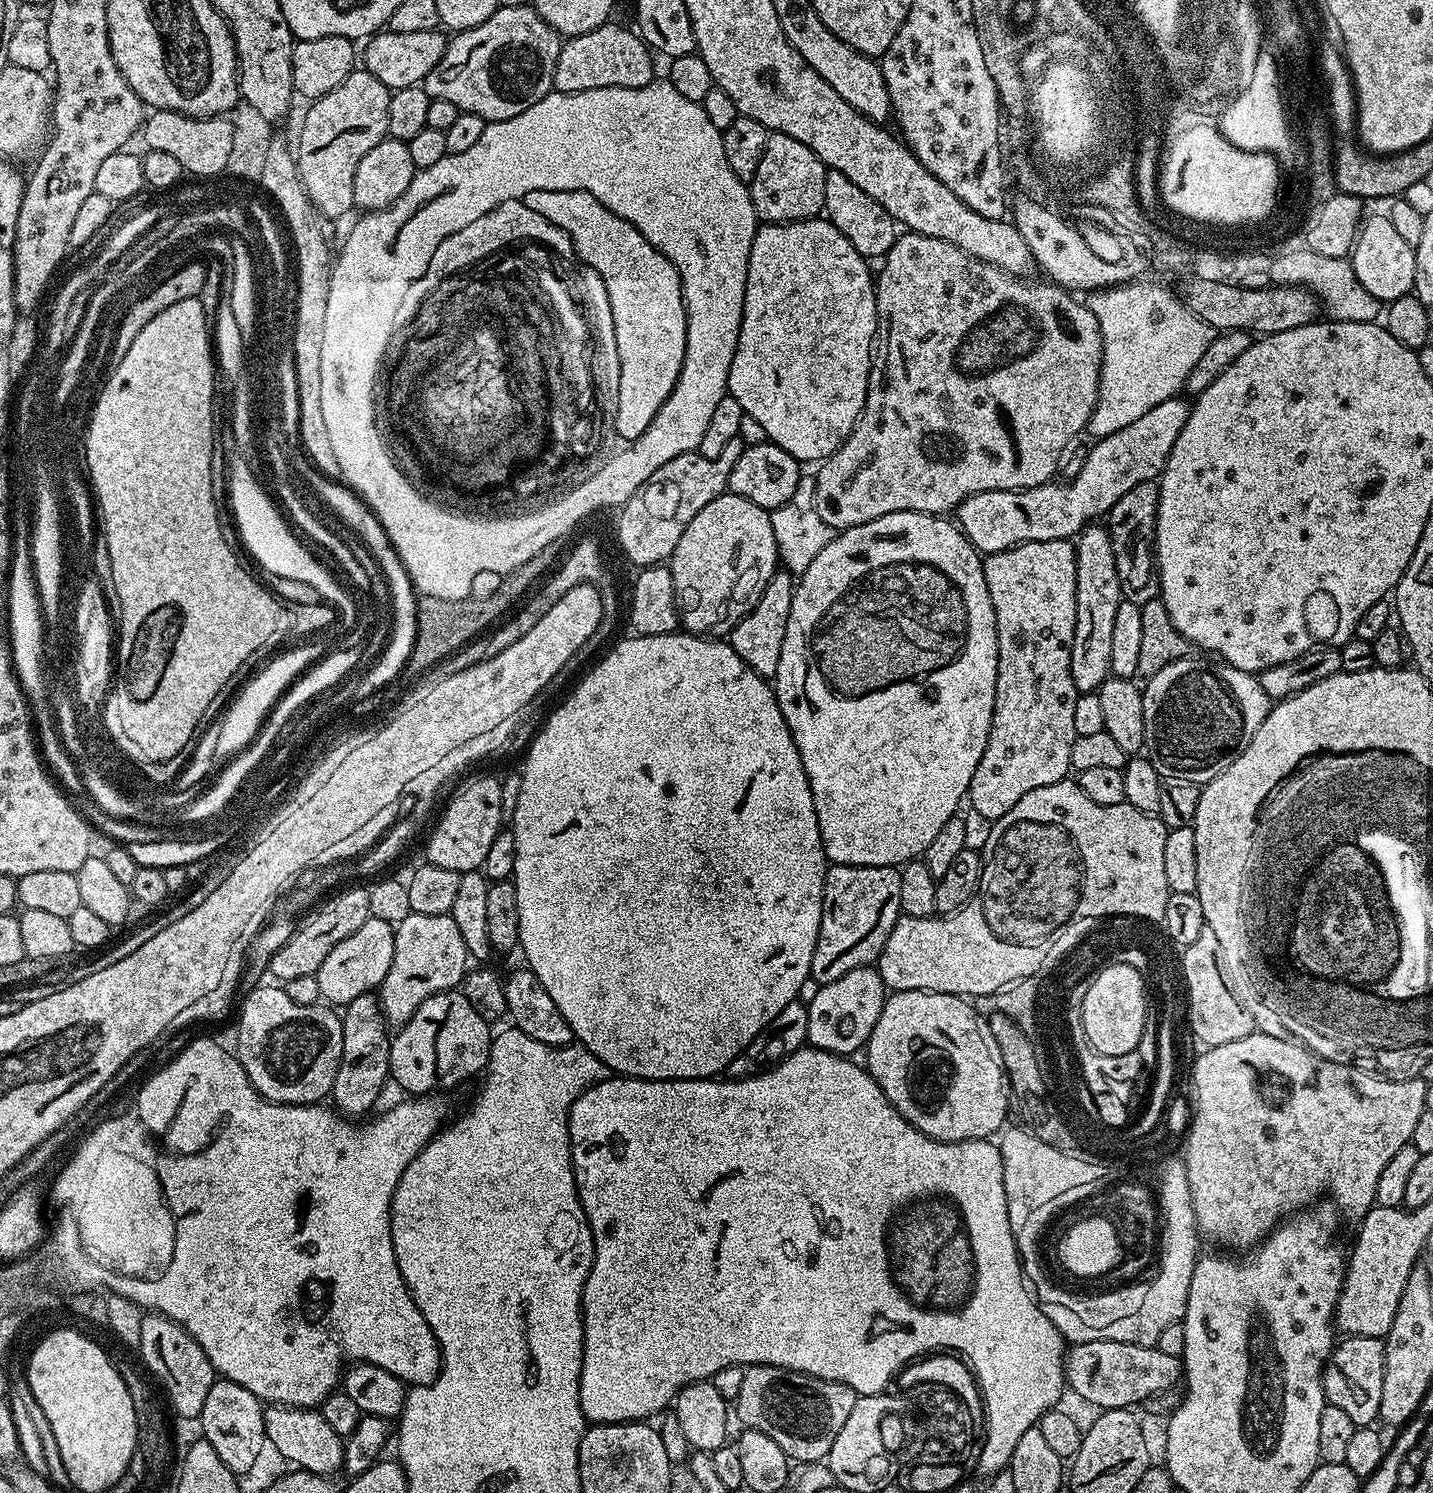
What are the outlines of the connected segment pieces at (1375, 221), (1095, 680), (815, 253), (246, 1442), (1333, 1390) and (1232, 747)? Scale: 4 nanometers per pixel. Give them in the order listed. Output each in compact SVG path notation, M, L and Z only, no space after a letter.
M1387 215L1372 216L1363 221L1352 245L1350 263L1358 282L1381 302L1391 302L1409 295L1415 289L1416 250L1405 242L1390 226Z
M1093 522L1075 537L1076 546L1076 621L1074 622L1074 642L1070 646L1070 678L1074 678L1077 693L1099 692L1102 682L1112 675L1110 666L1110 645L1114 631L1114 614L1122 599L1118 586L1118 570L1114 566L1114 550L1110 534L1103 523Z
M813 218L810 220L793 220L791 224L761 223L754 234L754 246L750 246L750 262L748 263L748 277L746 278L746 294L744 295L744 313L738 334L738 346L734 350L734 362L730 362L728 375L727 395L734 397L738 406L746 416L755 418L766 430L769 441L777 444L786 454L795 460L807 462L816 460L823 462L832 456L842 442L854 430L858 418L866 402L868 379L872 373L874 359L874 341L876 339L876 286L874 272L868 269L869 261L826 218Z
M217 1378L214 1386L210 1386L210 1394L206 1394L198 1425L204 1431L201 1432L203 1439L214 1446L218 1458L222 1458L222 1462L226 1462L226 1466L234 1473L250 1471L266 1449L268 1435L264 1425L264 1410L265 1405L260 1397L250 1394L246 1386L238 1386L238 1382Z
M1350 1336L1333 1347L1324 1365L1325 1401L1342 1409L1357 1426L1377 1423L1382 1402L1382 1378L1386 1370L1384 1342L1379 1336Z
M1196 659L1175 660L1162 666L1158 674L1147 677L1142 688L1142 718L1146 718L1146 755L1154 770L1158 770L1160 779L1183 778L1186 782L1203 786L1226 770L1226 766L1230 766L1242 750L1246 750L1258 726L1266 722L1273 701L1268 699L1266 690L1262 690L1259 679L1253 673L1238 670L1232 664L1211 664L1208 660Z

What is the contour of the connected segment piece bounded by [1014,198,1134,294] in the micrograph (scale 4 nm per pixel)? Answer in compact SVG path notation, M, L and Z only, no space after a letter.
M1020 198L1016 204L1014 223L1026 246L1029 247L1033 261L1045 272L1047 279L1053 284L1067 288L1073 294L1091 294L1101 288L1115 288L1127 284L1133 279L1133 265L1123 262L1104 262L1086 246L1086 238L1079 233L1072 222L1063 220L1056 212L1051 212L1044 204L1036 204L1035 199Z

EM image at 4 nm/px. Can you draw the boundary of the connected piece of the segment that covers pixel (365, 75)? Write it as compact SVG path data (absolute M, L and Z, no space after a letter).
M354 70L330 94L311 101L307 105L308 113L304 116L304 125L300 128L300 141L295 141L294 155L296 165L300 168L300 180L304 183L304 192L316 207L321 217L336 220L354 208L354 173L358 170L358 162L378 146L388 136L386 114L390 114L390 98L392 92L385 84L378 82L374 74L363 70Z

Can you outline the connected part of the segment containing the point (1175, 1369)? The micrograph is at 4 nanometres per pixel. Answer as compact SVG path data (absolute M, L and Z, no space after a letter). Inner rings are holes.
M1100 1338L1084 1340L1067 1349L1064 1357L1064 1379L1067 1387L1094 1402L1101 1410L1127 1408L1141 1405L1150 1394L1158 1394L1168 1387L1177 1387L1182 1380L1182 1360L1179 1355L1171 1356L1160 1346L1147 1348L1126 1342L1123 1338Z

